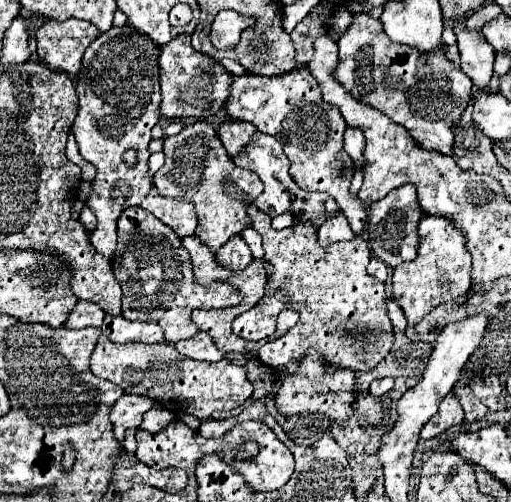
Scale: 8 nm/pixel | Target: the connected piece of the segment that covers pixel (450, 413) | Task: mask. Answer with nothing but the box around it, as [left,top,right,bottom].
[420,392,464,440]

